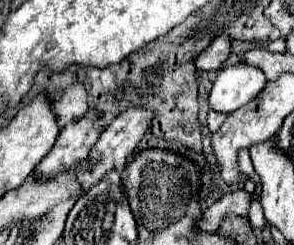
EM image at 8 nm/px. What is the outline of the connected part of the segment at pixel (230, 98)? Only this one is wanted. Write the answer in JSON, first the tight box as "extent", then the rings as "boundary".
{"extent":[209,63,267,113],"boundary":[[[245,63],[229,65],[217,75],[209,95],[209,105],[213,111],[233,113],[241,105],[257,97],[265,83],[267,79],[261,69]]]}

